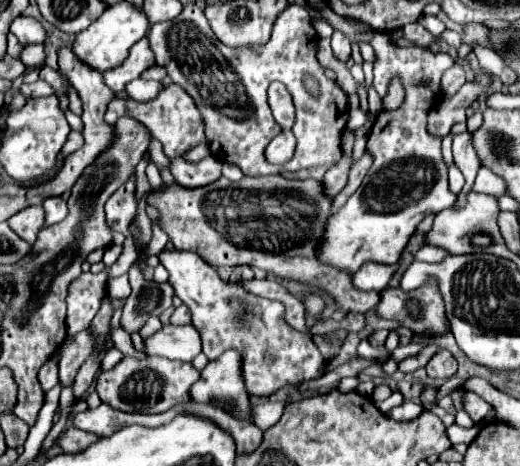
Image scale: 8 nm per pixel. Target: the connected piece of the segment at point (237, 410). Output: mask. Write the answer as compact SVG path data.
M226 351L210 361L202 369L200 379L190 387L188 395L196 403L212 403L220 407L232 405L232 415L236 419L254 423L254 411L250 411L252 401L242 381L238 351Z

